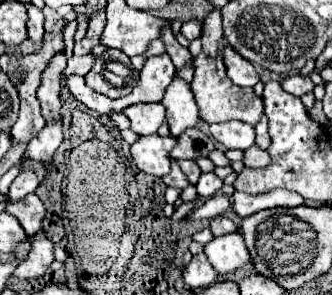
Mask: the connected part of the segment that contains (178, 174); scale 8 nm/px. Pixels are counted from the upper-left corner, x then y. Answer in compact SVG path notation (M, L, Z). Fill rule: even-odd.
M171 159L171 173L169 173L169 177L165 175L165 177L163 177L163 181L165 181L169 187L175 187L175 189L185 189L185 187L189 187L189 185L191 185L191 183L189 183L189 179L185 179L183 171L179 169L179 165L174 159Z

